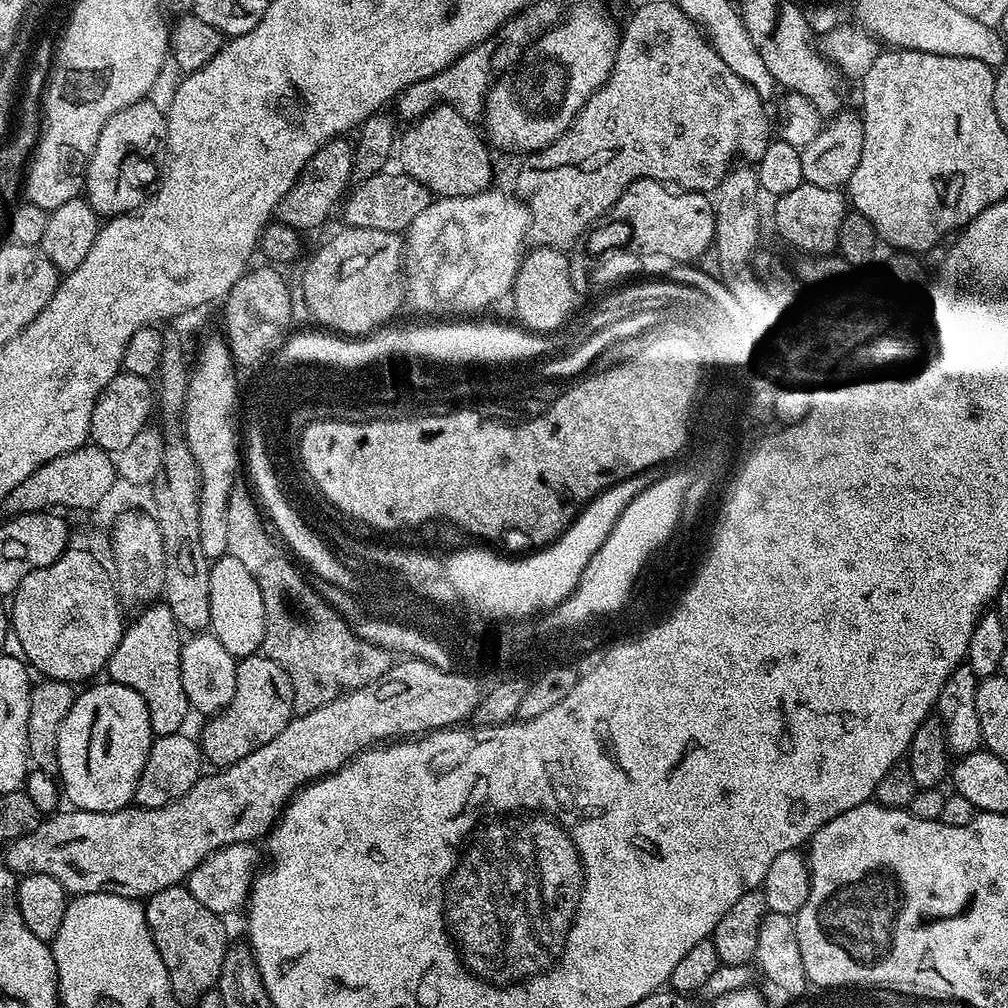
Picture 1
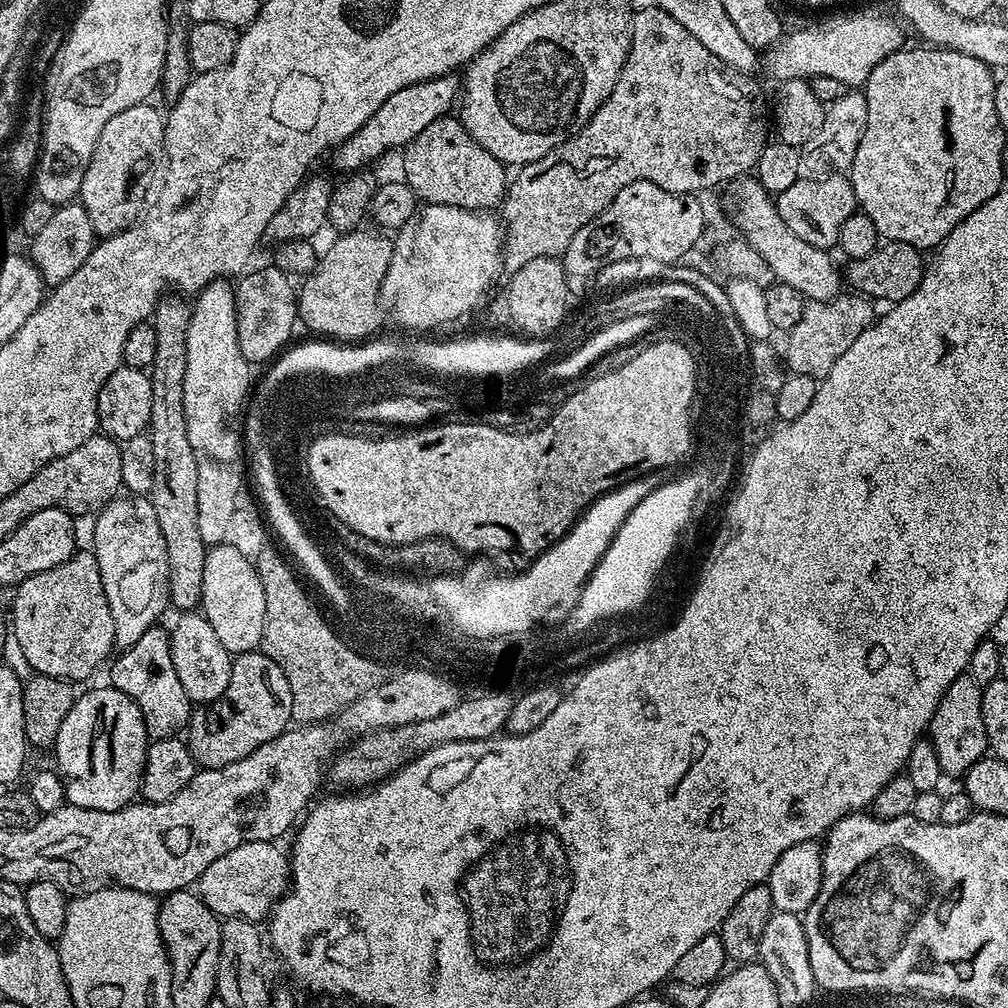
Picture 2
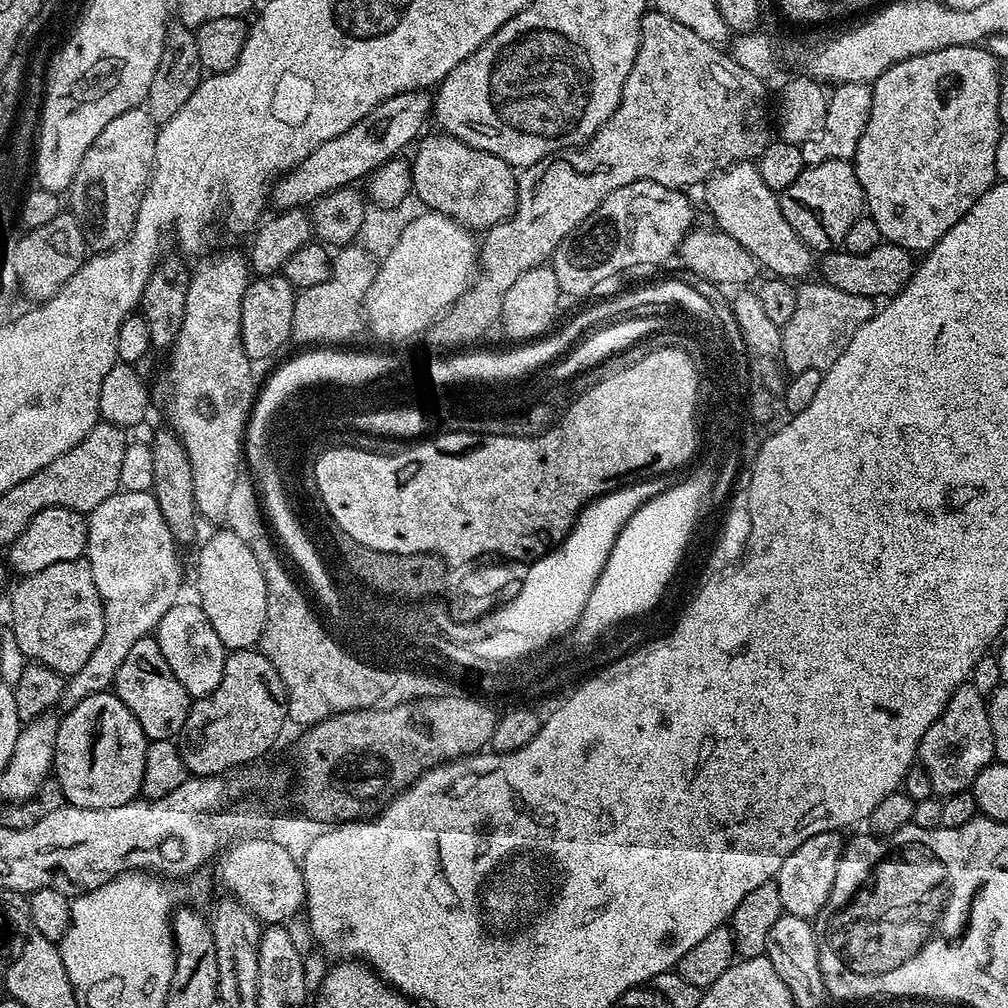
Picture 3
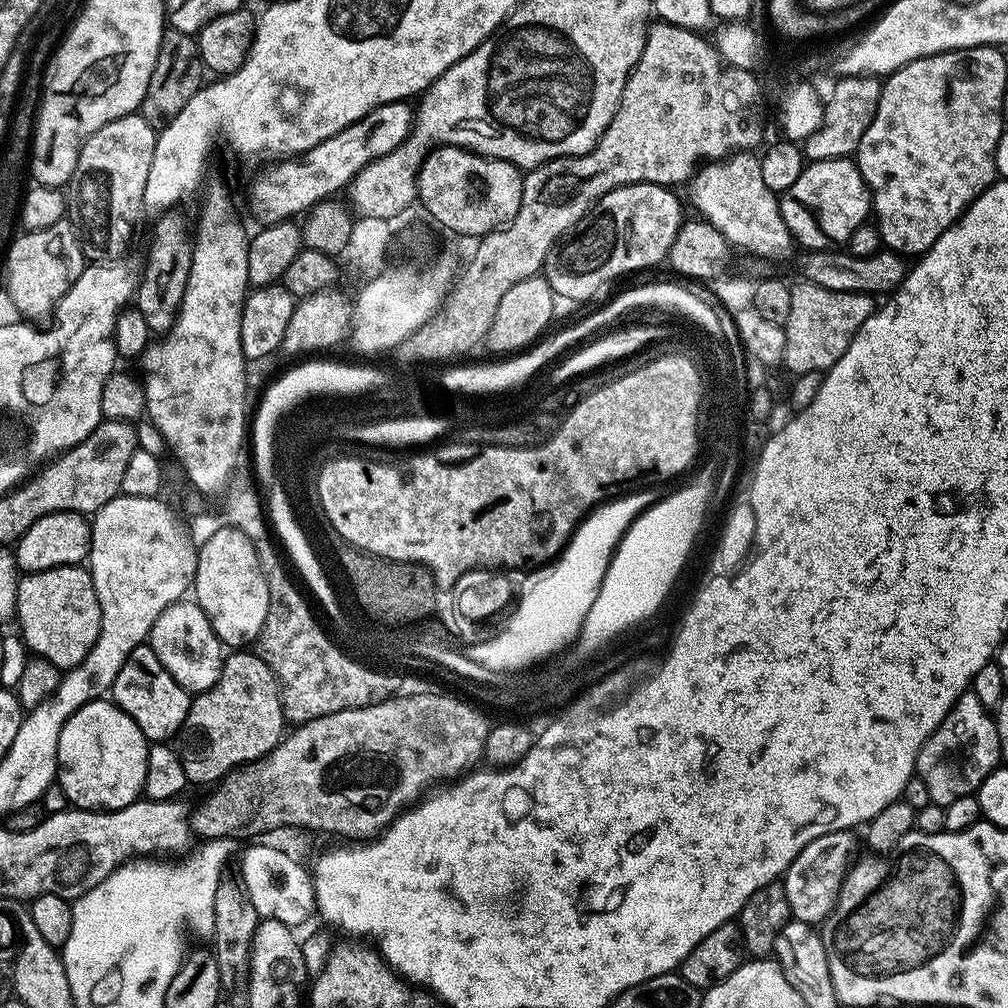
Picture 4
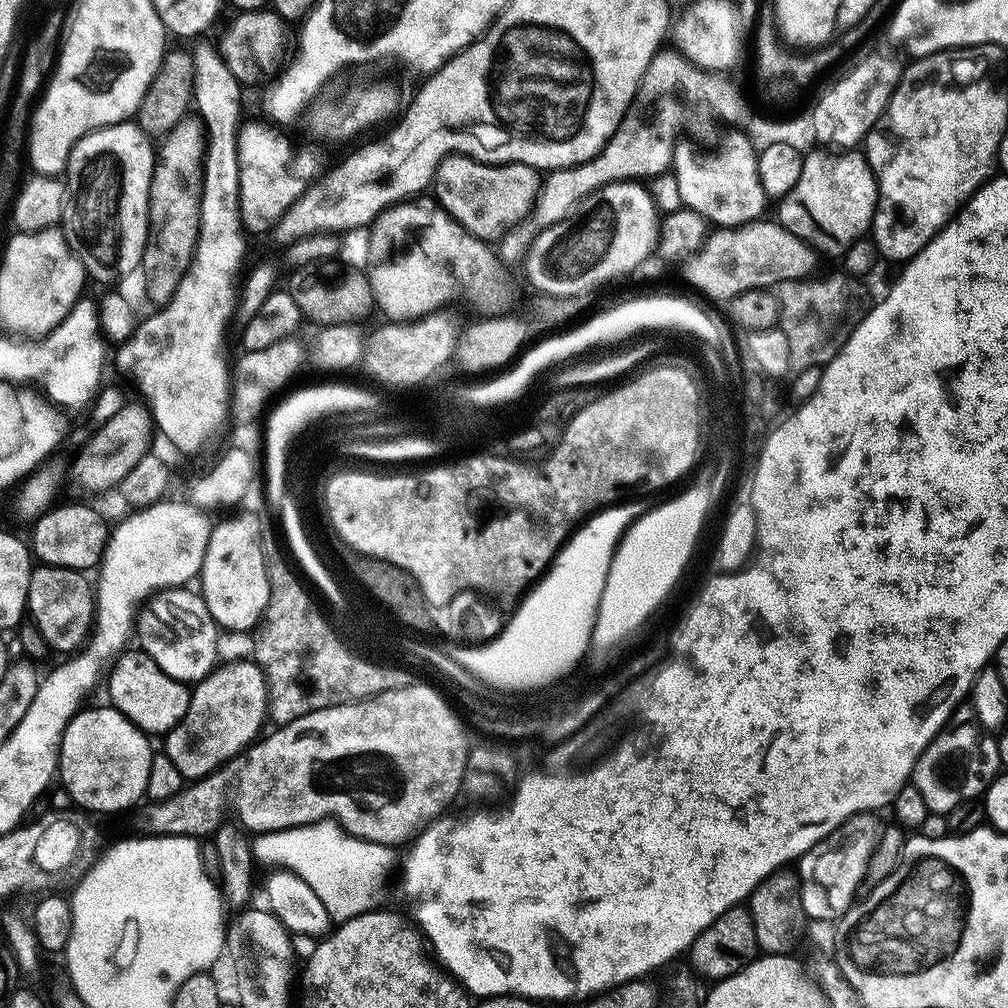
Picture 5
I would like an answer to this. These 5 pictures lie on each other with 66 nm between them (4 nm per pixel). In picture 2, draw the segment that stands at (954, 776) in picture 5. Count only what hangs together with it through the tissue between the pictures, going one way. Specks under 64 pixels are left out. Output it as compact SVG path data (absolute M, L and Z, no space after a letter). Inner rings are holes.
M962 675L954 678L950 686L946 686L946 694L942 694L942 702L938 702L938 710L934 710L932 721L928 724L927 739L932 741L934 754L938 756L938 766L944 771L945 777L963 778L982 757L989 755L986 722L982 722L981 684L974 678Z

